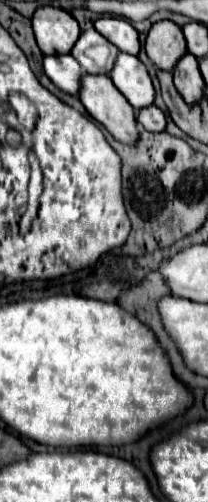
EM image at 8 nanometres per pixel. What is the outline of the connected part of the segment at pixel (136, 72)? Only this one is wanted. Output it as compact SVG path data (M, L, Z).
M118 53L116 65L110 73L116 89L128 99L134 109L142 109L152 105L154 101L154 87L152 79L142 65L142 61L128 53Z

